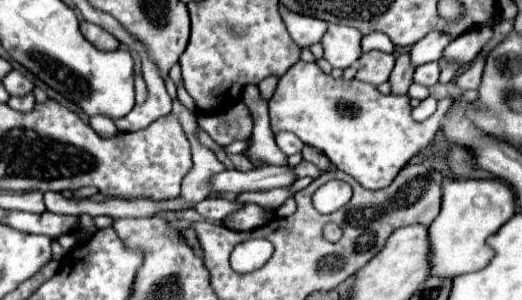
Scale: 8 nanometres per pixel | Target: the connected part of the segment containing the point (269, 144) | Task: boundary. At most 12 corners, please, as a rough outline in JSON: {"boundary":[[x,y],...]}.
{"boundary":[[257,85],[243,89],[255,129],[245,157],[271,165],[287,165],[269,129],[267,101]]}

